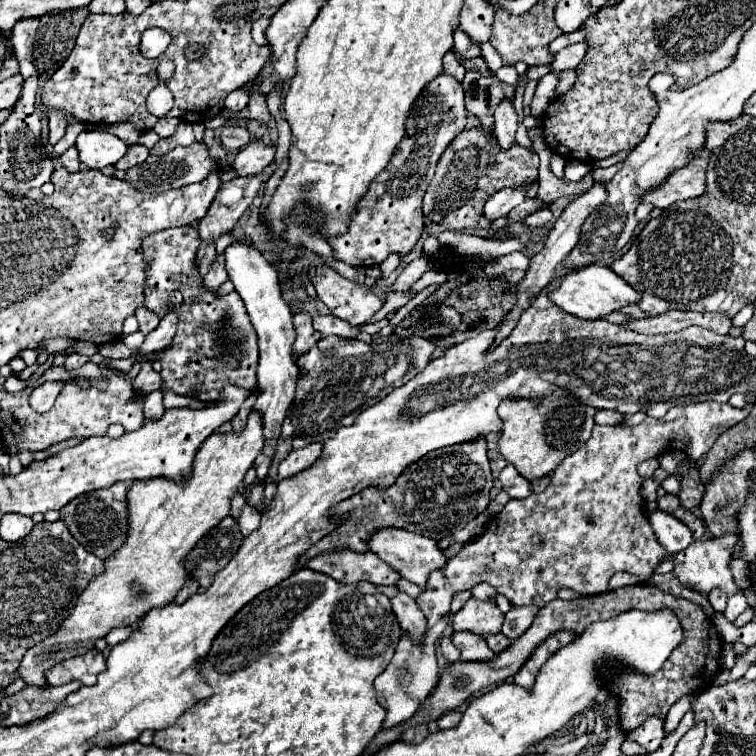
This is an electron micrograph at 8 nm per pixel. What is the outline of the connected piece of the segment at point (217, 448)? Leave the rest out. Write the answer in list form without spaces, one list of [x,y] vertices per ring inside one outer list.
[[[253,410],[243,432],[213,432],[197,450],[193,472],[181,482],[167,478],[137,480],[127,490],[127,540],[105,560],[103,574],[95,576],[91,584],[79,594],[79,600],[69,618],[59,630],[23,656],[19,676],[27,686],[45,688],[45,672],[71,656],[79,656],[95,646],[95,640],[107,636],[111,628],[135,626],[151,608],[173,602],[179,588],[191,578],[185,568],[189,552],[197,542],[229,516],[231,498],[239,492],[247,470],[253,466],[257,454],[263,450],[263,416]]]

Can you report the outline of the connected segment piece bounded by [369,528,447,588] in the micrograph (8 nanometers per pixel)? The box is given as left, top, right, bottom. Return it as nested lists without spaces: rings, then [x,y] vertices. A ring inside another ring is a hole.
[[[379,528],[379,532],[375,532],[375,536],[371,536],[371,544],[369,550],[375,552],[381,560],[385,560],[387,564],[391,564],[405,580],[415,582],[417,586],[425,586],[427,576],[437,570],[443,568],[447,558],[441,552],[441,548],[437,546],[435,540],[427,538],[427,536],[419,536],[415,532],[407,532],[403,528]]]

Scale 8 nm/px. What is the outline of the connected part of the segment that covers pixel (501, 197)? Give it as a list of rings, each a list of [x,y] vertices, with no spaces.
[[[503,188],[499,190],[487,204],[485,204],[485,218],[489,222],[497,220],[499,216],[505,216],[511,212],[511,208],[515,208],[517,204],[521,204],[525,200],[527,188]]]

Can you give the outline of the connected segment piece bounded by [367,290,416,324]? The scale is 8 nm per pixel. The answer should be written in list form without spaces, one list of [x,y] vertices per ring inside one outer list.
[[[411,290],[405,292],[389,293],[383,307],[378,312],[376,312],[367,323],[373,324],[375,322],[379,322],[385,318],[388,313],[396,311],[399,308],[403,307],[415,295],[416,294]]]

